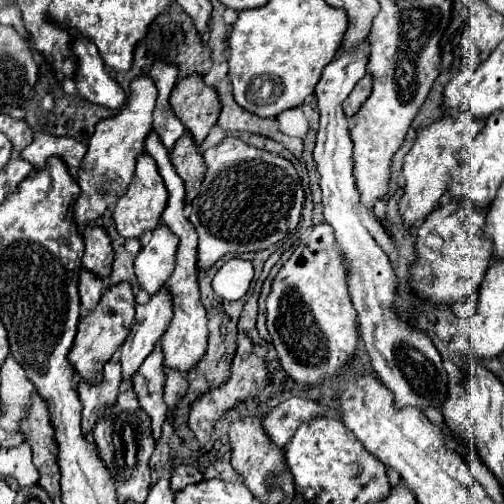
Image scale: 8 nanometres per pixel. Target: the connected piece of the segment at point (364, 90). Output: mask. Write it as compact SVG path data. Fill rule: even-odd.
M369 74L355 84L353 92L347 96L347 100L345 100L345 104L343 104L343 112L345 112L347 116L353 116L353 114L357 112L357 108L361 108L361 104L365 104L365 100L367 100L369 94L371 94L371 86L373 86L373 82L371 82L371 76L369 76Z

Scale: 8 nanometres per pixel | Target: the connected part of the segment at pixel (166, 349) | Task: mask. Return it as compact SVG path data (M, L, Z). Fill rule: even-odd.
M153 130L149 132L149 136L145 140L145 154L155 160L159 174L165 182L165 188L169 192L167 208L165 208L161 220L179 238L177 264L175 264L175 270L165 284L165 288L169 288L169 294L173 296L173 320L159 340L161 350L163 350L163 358L165 358L163 366L165 368L177 368L177 372L189 374L199 364L199 360L205 356L205 350L207 350L207 314L205 314L205 308L199 300L199 286L197 286L197 234L195 234L193 224L185 216L183 180L177 176L167 148L161 144L161 140L157 140L157 134Z

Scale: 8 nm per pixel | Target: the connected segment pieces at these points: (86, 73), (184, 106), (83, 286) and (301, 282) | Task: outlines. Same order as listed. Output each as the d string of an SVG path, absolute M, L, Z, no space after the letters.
M77 38L73 42L73 52L79 58L79 72L75 82L79 94L91 104L119 110L125 104L123 88L105 72L103 58L99 56L97 48L89 40Z
M185 76L171 92L171 108L199 146L215 126L221 106L215 88L209 88L201 76Z
M81 270L79 272L79 298L81 298L81 314L87 316L99 302L105 284L95 274Z
M319 224L305 238L301 238L291 258L279 268L277 276L273 278L271 292L265 304L267 304L267 330L271 334L271 342L279 354L281 366L293 380L311 384L335 376L341 370L341 366L347 364L349 358L353 356L357 344L357 314L349 300L343 258L335 248L331 226Z

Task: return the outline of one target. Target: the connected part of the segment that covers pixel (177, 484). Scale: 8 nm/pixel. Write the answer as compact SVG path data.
M181 464L173 470L173 476L171 476L171 488L173 492L179 492L183 490L187 484L195 484L195 482L201 482L203 476L201 476L201 470L191 466L191 464Z

